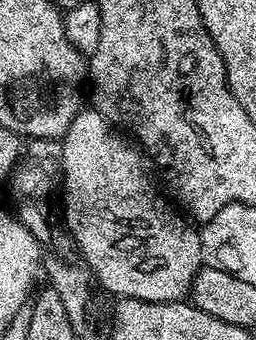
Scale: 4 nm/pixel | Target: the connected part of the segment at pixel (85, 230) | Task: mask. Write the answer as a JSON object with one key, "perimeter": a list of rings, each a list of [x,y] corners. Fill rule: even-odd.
{"perimeter":[[[93,107],[80,108],[79,114],[75,116],[73,123],[69,123],[67,132],[63,134],[61,138],[61,144],[63,144],[63,217],[67,220],[67,223],[65,223],[66,232],[70,234],[78,256],[82,258],[84,264],[91,270],[94,280],[98,282],[98,284],[100,281],[109,292],[116,293],[114,295],[116,298],[132,297],[133,299],[148,301],[149,303],[183,301],[191,292],[193,279],[205,265],[203,239],[200,230],[196,228],[182,212],[179,212],[180,214],[174,213],[169,206],[163,205],[162,199],[159,198],[158,191],[155,190],[153,186],[147,185],[147,165],[149,169],[148,158],[144,156],[130,140],[127,140],[128,142],[122,141],[118,135],[120,136],[113,128],[111,122],[105,120]]]}

